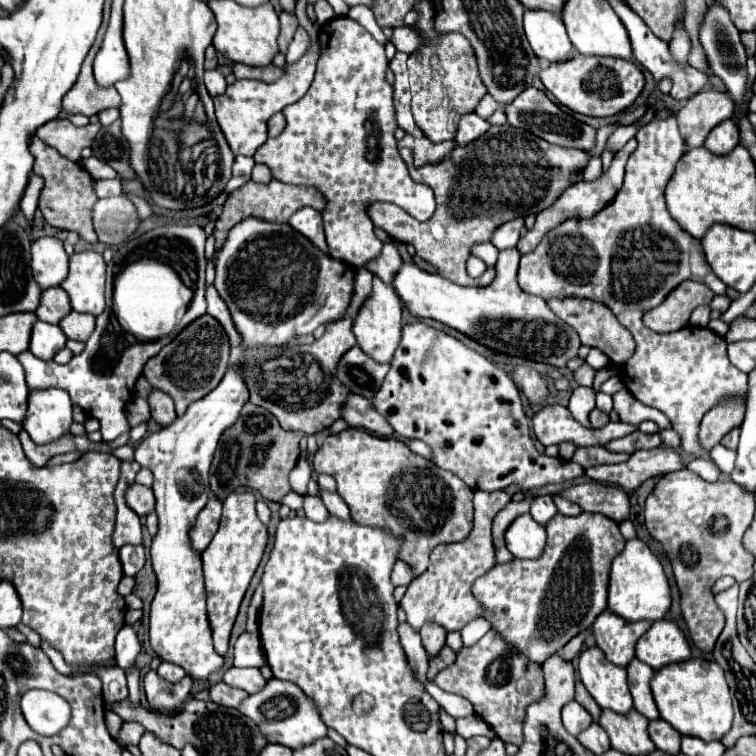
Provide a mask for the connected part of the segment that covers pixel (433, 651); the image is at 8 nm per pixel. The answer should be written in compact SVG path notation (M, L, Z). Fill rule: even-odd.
M426 622L420 634L422 634L422 644L430 656L436 656L440 648L446 644L446 630L442 630L442 626L438 626L436 622Z

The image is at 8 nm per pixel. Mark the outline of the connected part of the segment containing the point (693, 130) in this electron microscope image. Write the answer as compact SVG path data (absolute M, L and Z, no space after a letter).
M708 90L698 92L688 100L684 108L678 110L676 122L680 134L686 138L688 148L698 148L704 144L710 130L728 120L734 114L734 100L726 92Z

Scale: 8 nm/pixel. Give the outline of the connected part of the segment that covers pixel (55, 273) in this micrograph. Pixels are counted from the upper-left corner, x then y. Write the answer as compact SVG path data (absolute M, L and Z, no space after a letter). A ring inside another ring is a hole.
M38 238L32 242L32 276L40 288L60 286L68 274L68 254L58 238Z

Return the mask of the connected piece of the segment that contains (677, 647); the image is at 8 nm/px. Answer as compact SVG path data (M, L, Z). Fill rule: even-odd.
M658 620L636 644L636 658L654 670L690 658L690 646L682 630L670 620Z

